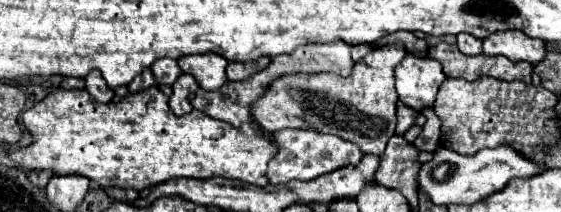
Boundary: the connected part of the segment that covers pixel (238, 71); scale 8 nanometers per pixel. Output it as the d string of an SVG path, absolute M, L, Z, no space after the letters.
M258 58L256 62L246 62L246 64L230 62L226 68L226 74L228 74L228 80L244 80L244 78L250 78L252 74L264 70L268 64L270 64L270 58Z

